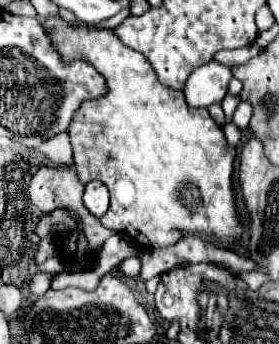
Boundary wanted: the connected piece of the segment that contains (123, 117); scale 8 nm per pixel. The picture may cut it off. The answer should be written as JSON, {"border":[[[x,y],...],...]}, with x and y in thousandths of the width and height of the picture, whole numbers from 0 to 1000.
{"border":[[[208,47],[165,52],[158,76],[222,163],[244,163],[244,174],[308,174],[387,244],[380,279],[358,291],[308,291],[308,302],[287,308],[287,326],[272,326],[272,349],[258,349],[258,372],[244,378],[287,529],[315,535],[323,523],[358,523],[394,558],[394,605],[358,640],[459,692],[523,692],[473,698],[495,721],[602,721],[667,680],[703,674],[760,686],[810,715],[846,709],[875,674],[832,535],[846,430],[810,419],[796,366],[753,343],[746,314],[674,314],[659,273],[581,250],[545,186],[516,174],[502,151],[430,128],[401,87],[258,81]]]}

